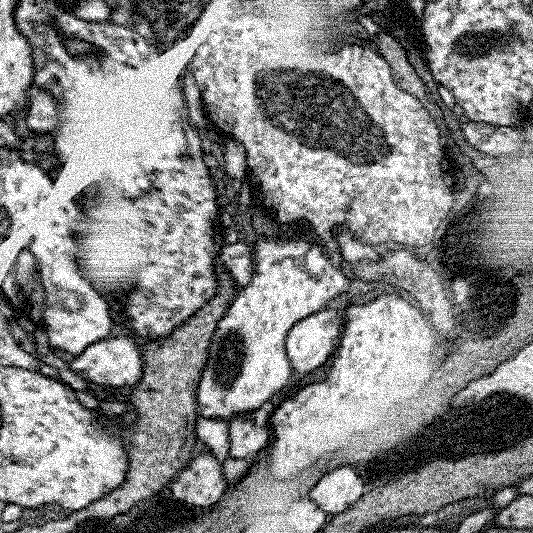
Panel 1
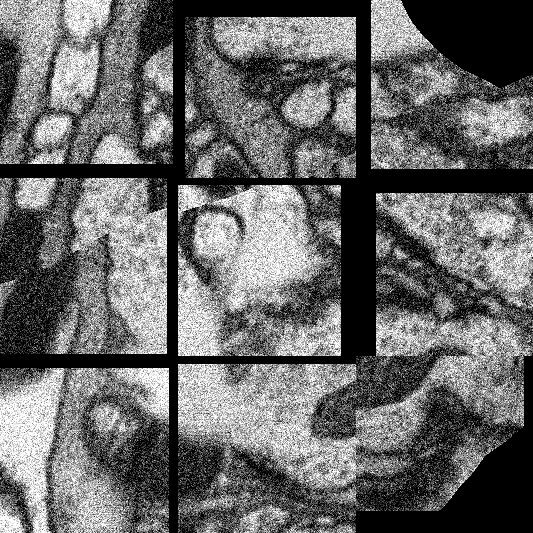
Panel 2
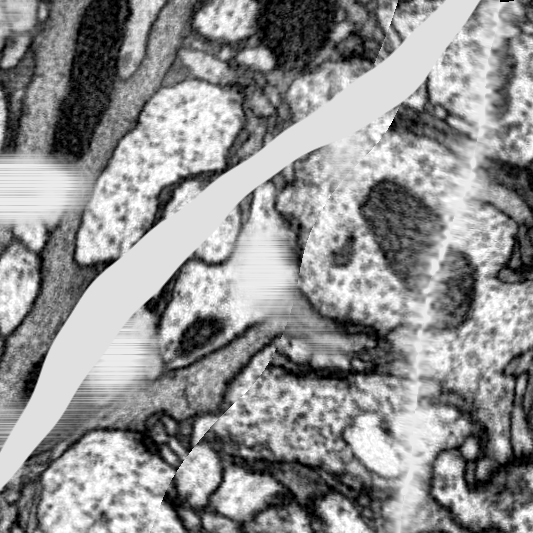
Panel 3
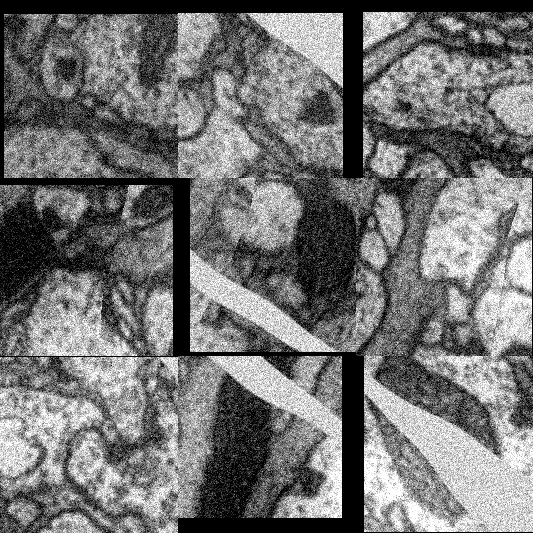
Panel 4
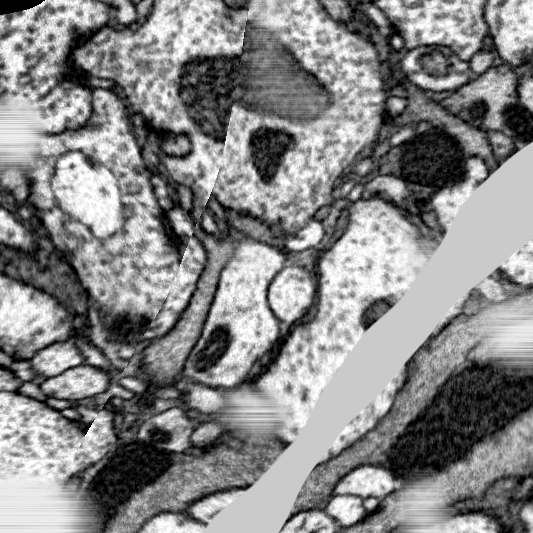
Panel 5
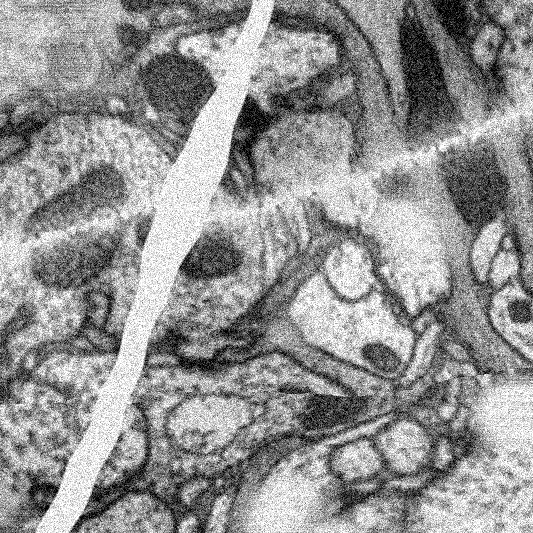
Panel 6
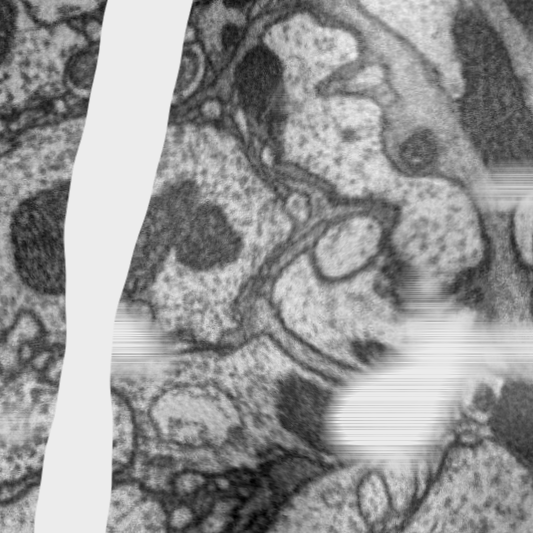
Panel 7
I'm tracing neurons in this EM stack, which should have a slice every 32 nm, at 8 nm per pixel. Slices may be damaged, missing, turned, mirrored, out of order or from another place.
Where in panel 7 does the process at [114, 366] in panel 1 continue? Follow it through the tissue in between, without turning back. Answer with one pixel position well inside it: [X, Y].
[399, 476]

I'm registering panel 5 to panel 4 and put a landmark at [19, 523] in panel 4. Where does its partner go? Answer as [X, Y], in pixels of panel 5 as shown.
[7, 186]

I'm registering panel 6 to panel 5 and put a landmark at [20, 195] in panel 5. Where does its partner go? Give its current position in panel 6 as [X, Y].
[203, 483]

